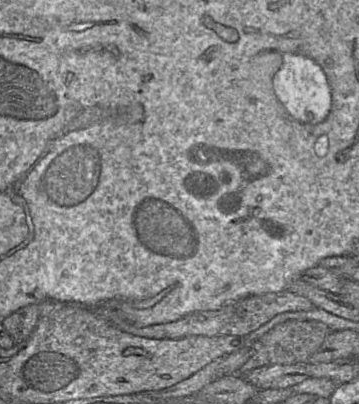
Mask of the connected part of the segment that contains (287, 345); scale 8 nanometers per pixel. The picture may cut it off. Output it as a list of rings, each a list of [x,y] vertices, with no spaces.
[[[289,320],[278,324],[254,342],[254,354],[240,367],[237,375],[244,376],[256,368],[272,364],[307,363],[332,331],[327,324],[319,321]]]

